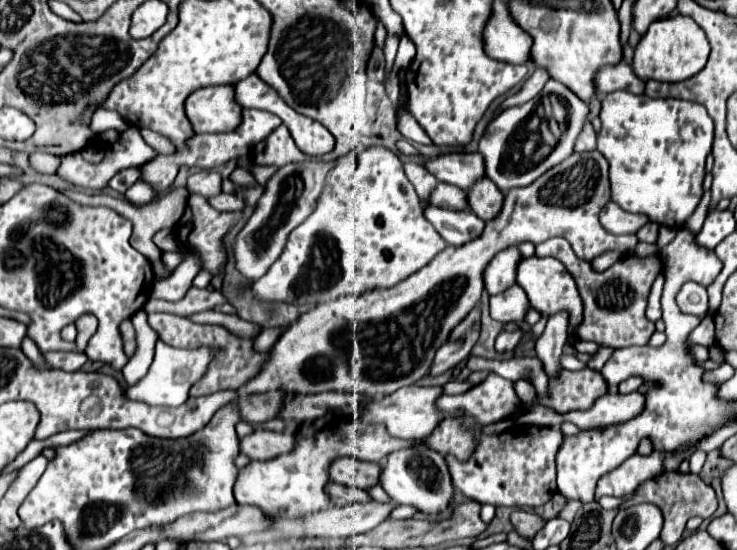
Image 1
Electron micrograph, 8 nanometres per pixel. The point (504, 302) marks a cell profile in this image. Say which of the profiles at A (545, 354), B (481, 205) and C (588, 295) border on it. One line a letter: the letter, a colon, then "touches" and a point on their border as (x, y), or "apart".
A: apart
B: apart
C: apart

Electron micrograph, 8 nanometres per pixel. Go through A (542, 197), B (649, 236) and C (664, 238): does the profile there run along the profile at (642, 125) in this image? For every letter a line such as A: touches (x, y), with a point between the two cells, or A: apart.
A: touches (608, 171)
B: touches (655, 222)
C: touches (670, 226)

